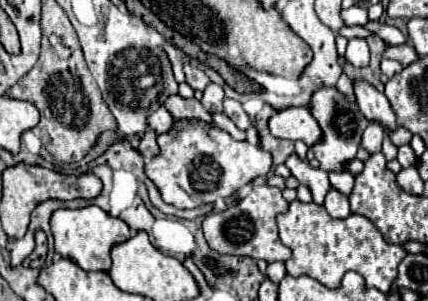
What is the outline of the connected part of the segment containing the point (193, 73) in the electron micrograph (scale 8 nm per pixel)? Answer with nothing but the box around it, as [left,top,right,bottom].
[184,63,210,91]

